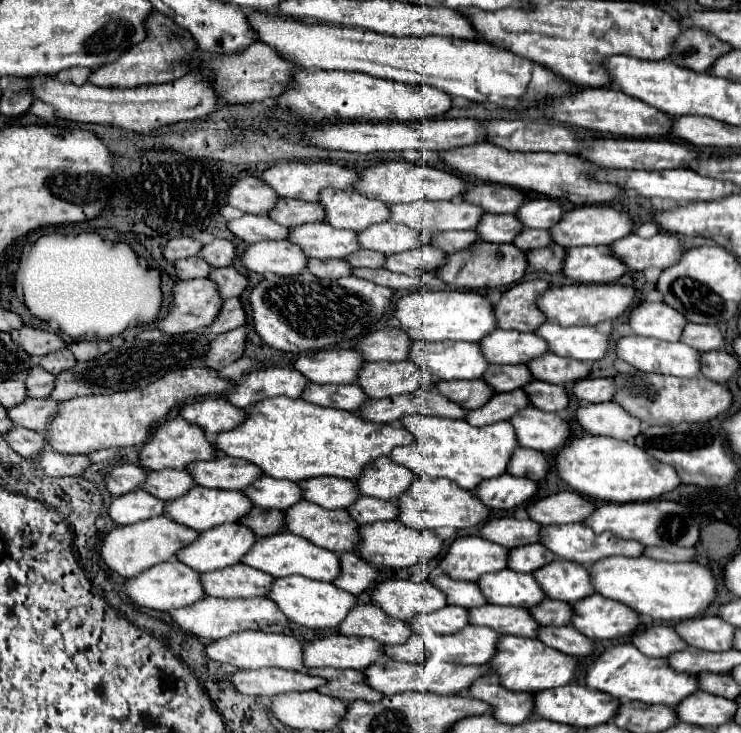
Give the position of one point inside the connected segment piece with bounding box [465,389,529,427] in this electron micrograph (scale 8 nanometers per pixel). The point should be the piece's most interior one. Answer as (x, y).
(505, 405)

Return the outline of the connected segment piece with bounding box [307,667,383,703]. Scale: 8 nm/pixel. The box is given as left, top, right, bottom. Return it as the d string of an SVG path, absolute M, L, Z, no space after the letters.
M321 667L321 669L309 669L307 673L323 677L327 683L323 687L317 687L319 693L337 697L345 703L351 703L355 699L363 701L379 701L383 695L379 691L373 691L371 687L365 685L363 673L353 671L353 669L331 669L331 667Z

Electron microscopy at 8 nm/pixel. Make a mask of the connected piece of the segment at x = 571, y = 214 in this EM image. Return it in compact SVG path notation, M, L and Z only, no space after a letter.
M583 205L563 213L563 219L555 223L555 227L551 227L549 231L551 231L553 243L569 249L577 245L611 245L613 241L629 235L633 231L633 223L629 215L619 209L603 207L603 205Z

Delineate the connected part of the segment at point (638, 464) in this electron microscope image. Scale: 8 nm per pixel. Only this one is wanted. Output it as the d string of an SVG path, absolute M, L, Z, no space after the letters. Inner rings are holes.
M595 435L575 437L565 447L559 449L553 467L559 479L567 483L573 491L597 501L613 501L613 503L651 501L681 485L671 465L659 463L657 459L647 455L647 451L641 451L635 443L619 441L613 437L595 437Z

